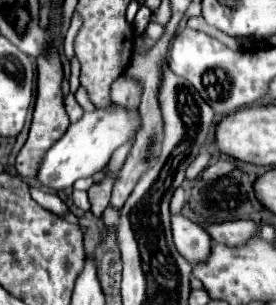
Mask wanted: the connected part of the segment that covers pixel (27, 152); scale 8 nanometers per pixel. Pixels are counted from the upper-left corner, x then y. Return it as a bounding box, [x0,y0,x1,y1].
[16,44,70,178]

